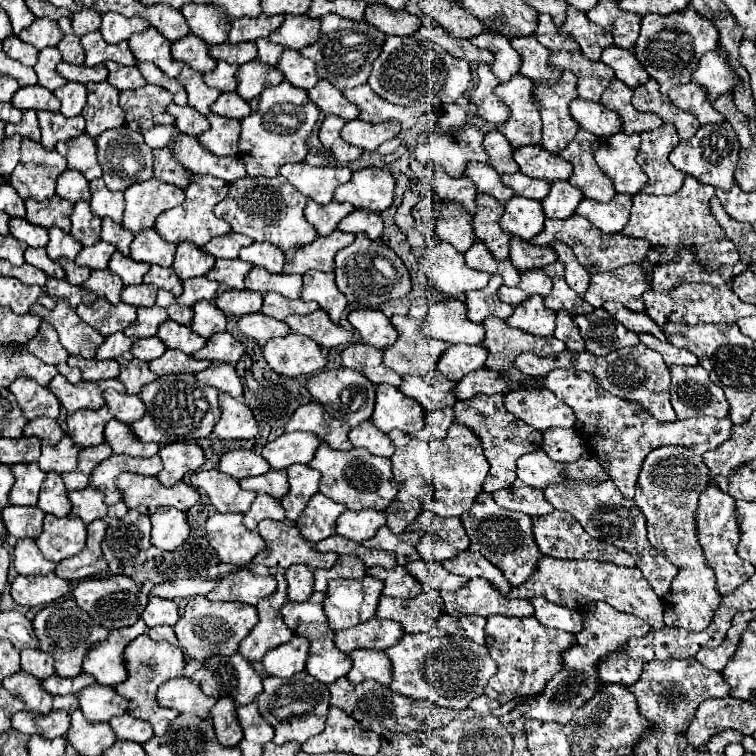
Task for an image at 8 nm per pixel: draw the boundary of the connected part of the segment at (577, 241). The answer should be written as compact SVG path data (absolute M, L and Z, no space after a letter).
M573 214L567 220L547 218L545 220L545 228L531 240L531 244L535 244L535 246L549 246L553 240L559 240L559 242L565 242L567 246L571 246L573 252L575 252L575 256L577 256L577 260L591 274L609 272L609 270L615 270L615 268L625 266L625 264L641 262L645 258L647 250L651 248L651 244L647 240L629 238L629 236L623 236L621 232L619 234L603 234L601 230L597 230L593 224L589 224L589 220L585 220L579 214Z

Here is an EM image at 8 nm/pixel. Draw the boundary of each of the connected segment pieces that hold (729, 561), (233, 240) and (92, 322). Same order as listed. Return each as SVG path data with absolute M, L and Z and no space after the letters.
M709 486L705 492L701 492L699 498L699 510L697 510L697 538L701 540L701 546L705 550L709 566L715 570L717 576L717 590L727 596L733 588L741 586L747 578L755 574L755 566L747 560L741 560L737 556L737 544L739 544L739 522L735 516L735 498L721 492L717 486Z
M229 232L225 236L219 236L219 238L213 238L209 240L203 250L213 254L215 258L237 258L239 256L239 250L249 246L253 240L249 240L247 236L241 236L241 234L235 234L235 232Z
M97 298L91 306L87 304L79 304L77 306L77 314L83 322L87 322L89 326L93 326L97 332L101 332L103 336L109 336L113 332L125 330L133 320L137 308L125 302L109 304L105 298Z

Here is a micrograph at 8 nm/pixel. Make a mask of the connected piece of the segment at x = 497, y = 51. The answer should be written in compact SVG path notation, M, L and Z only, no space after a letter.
M485 32L481 36L471 38L471 42L479 48L489 48L495 54L495 62L493 62L491 70L501 82L507 82L511 76L515 76L519 72L521 58L509 44L509 38L497 36L495 32Z

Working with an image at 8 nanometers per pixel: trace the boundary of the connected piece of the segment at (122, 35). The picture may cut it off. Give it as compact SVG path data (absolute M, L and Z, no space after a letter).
M109 12L103 16L101 22L101 34L109 44L119 44L121 40L127 40L131 34L135 32L143 32L145 28L149 28L149 22L143 18L125 18L121 14Z

